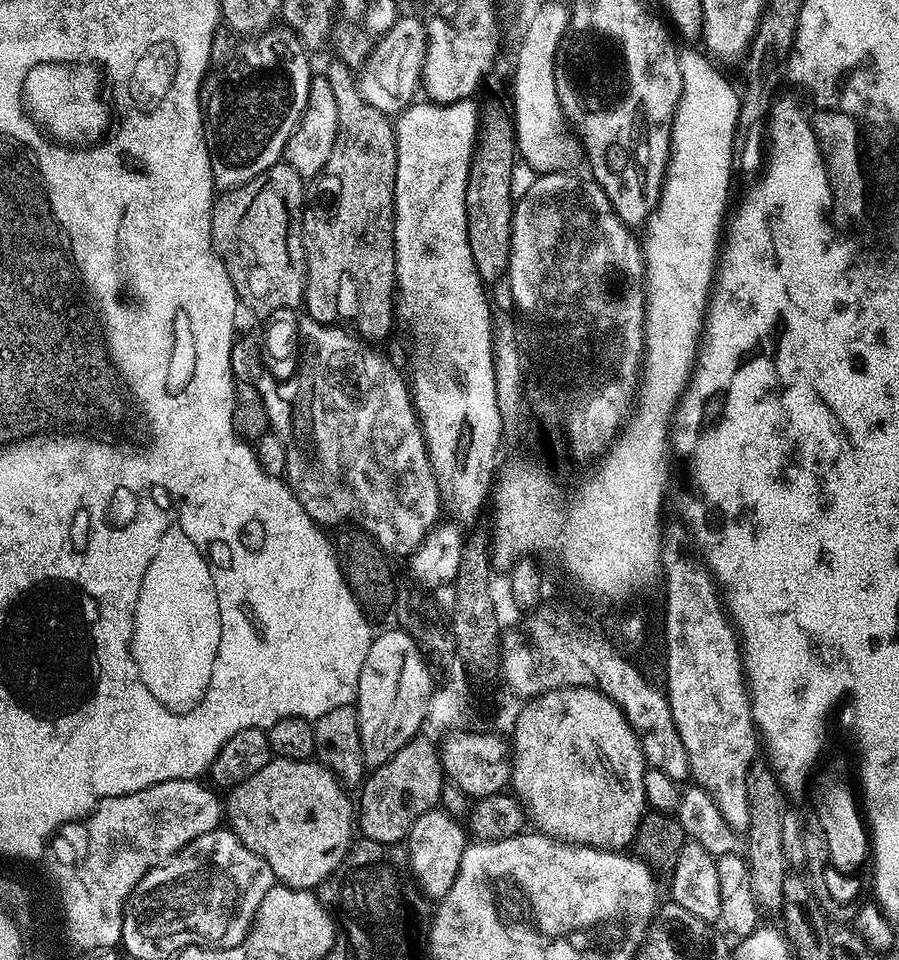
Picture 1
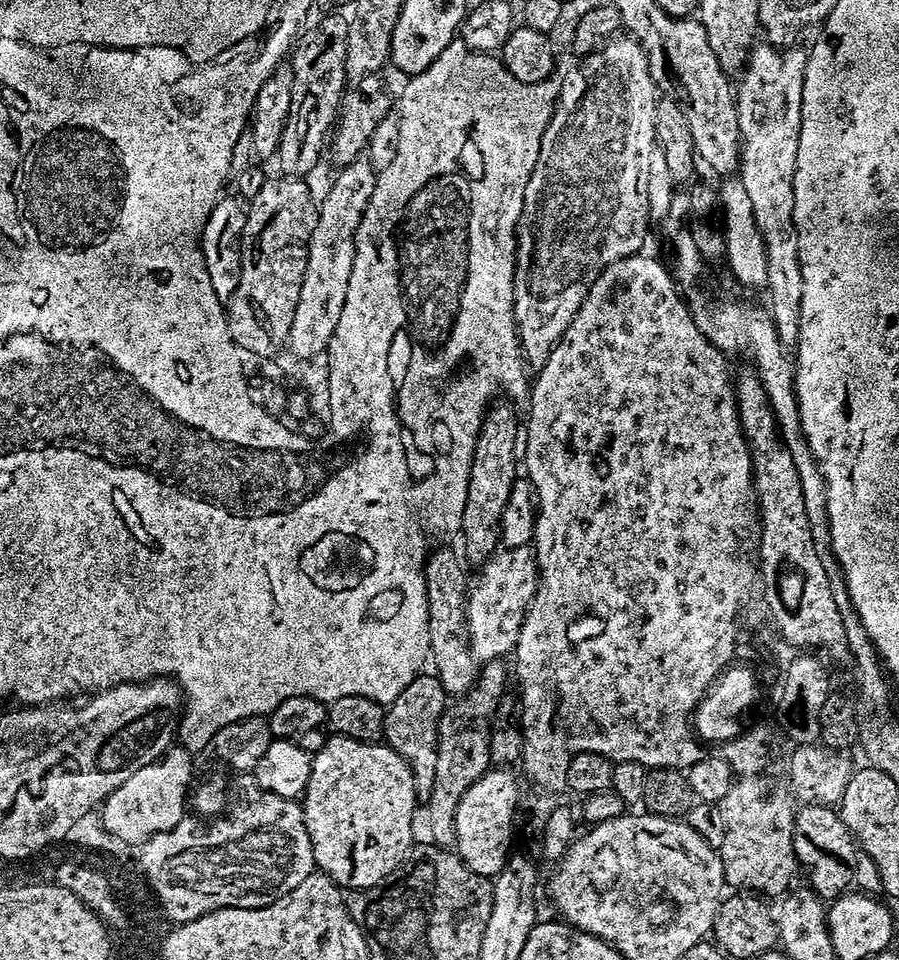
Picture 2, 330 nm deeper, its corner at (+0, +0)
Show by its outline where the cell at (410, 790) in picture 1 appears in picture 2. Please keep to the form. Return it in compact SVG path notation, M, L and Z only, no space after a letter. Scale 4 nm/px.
M418 674L392 704L387 705L384 713L383 743L402 757L412 768L412 778L417 793L426 794L434 782L436 765L436 731L440 716L446 707L446 693L442 682L434 674Z

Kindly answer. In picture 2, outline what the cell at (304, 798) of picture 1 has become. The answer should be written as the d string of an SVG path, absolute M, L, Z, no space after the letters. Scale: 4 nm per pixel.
M329 735L316 751L310 766L310 782L302 797L304 825L310 836L312 863L344 890L369 888L382 882L412 847L410 822L418 803L412 768L383 742L367 744L354 738Z

